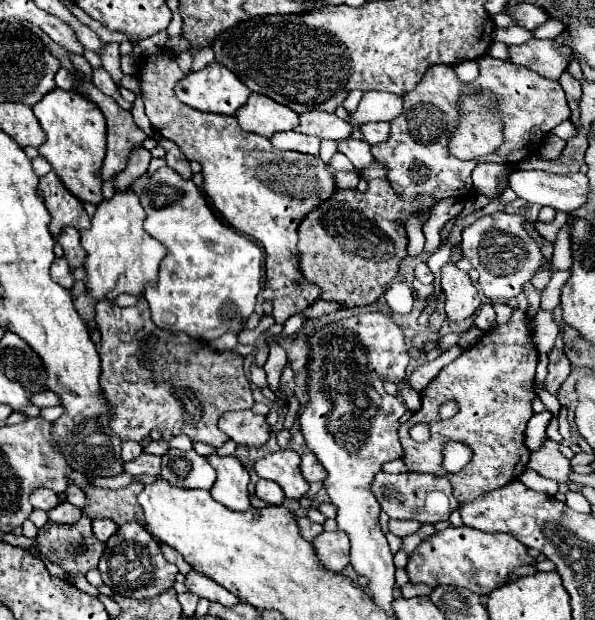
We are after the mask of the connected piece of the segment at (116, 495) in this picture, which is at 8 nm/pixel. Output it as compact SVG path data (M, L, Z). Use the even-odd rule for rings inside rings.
M74 471L71 479L85 491L89 505L83 509L91 519L113 519L117 525L137 521L143 523L143 509L137 503L137 493L143 489L141 483L131 483L123 489L95 487L89 477Z

